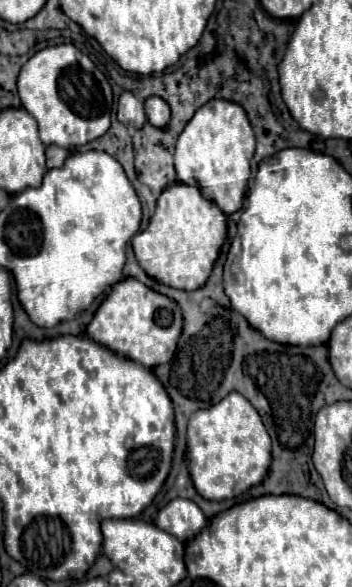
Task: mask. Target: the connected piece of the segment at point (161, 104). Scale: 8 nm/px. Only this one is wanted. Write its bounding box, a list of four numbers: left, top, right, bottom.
[145,97,171,127]

